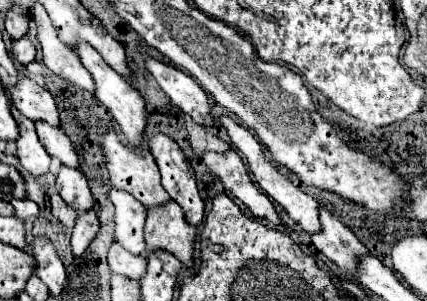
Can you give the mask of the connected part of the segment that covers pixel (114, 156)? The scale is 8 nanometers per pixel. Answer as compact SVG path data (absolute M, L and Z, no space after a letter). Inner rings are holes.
M112 128L108 132L98 134L98 142L102 144L104 156L108 160L108 174L110 174L112 188L118 188L118 190L132 194L146 208L154 208L154 206L162 206L162 204L170 202L168 192L160 184L160 172L158 172L158 166L154 162L154 156L146 148L138 150L138 148L128 148L124 144L120 144L118 134Z

